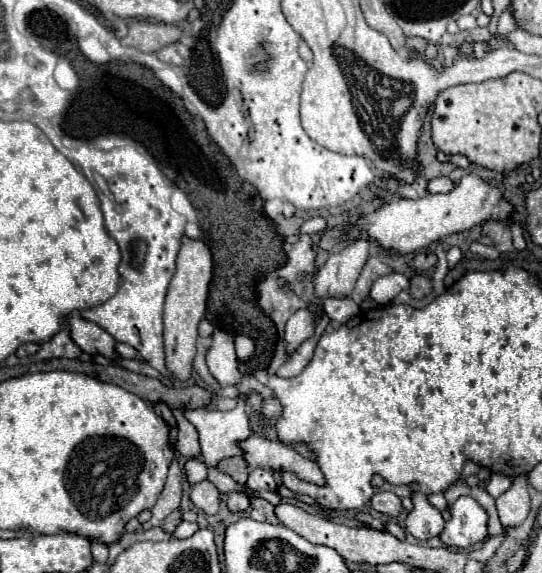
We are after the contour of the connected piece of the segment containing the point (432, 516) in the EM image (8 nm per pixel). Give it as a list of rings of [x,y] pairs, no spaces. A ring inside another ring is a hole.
[[[416,492],[412,500],[414,510],[406,518],[406,532],[410,532],[418,542],[438,536],[444,530],[442,514],[426,500],[426,494]]]

